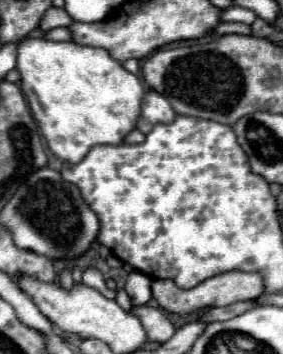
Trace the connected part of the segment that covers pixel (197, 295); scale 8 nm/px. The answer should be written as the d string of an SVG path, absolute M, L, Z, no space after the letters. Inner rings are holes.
M229 271L211 279L205 279L203 283L199 283L193 289L179 289L173 281L169 279L155 279L151 285L153 291L153 299L159 303L161 309L175 313L175 315L191 315L203 307L227 307L231 303L237 301L245 301L245 299L255 299L259 297L265 289L263 289L263 281L259 273L243 273L243 271Z

